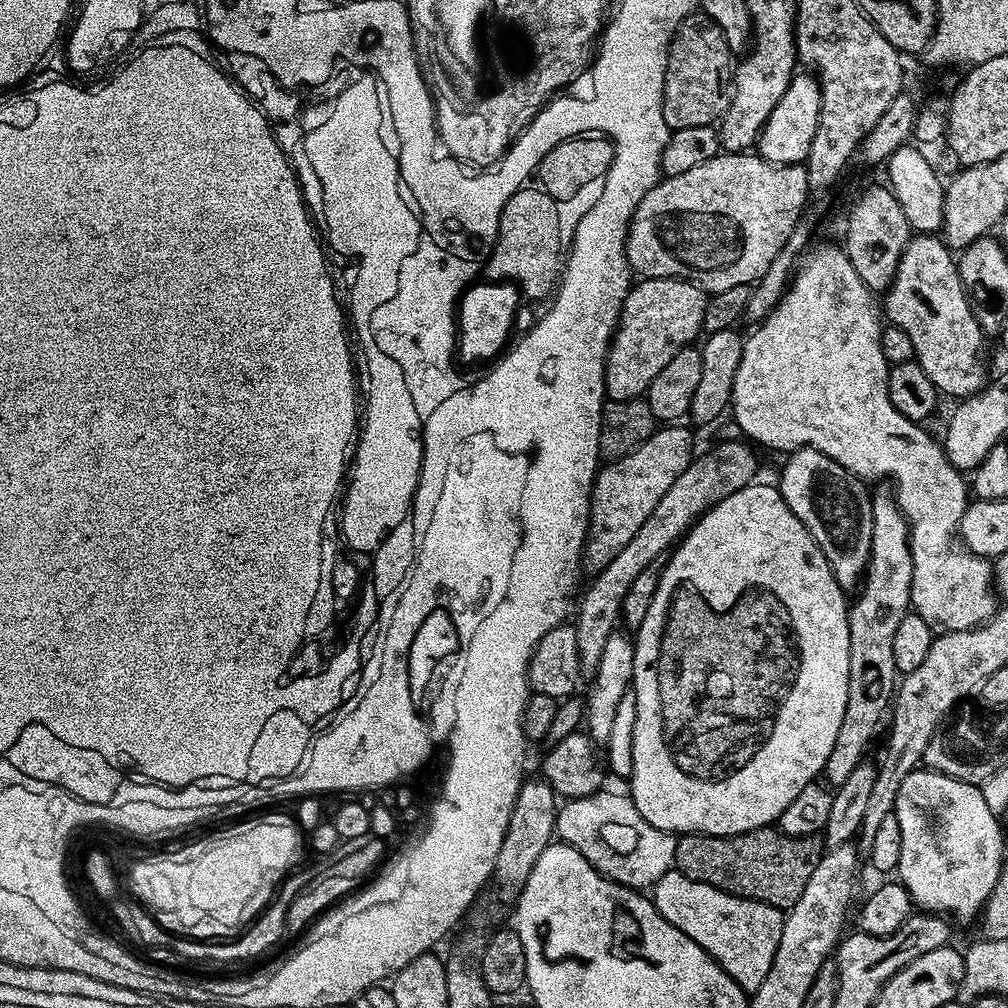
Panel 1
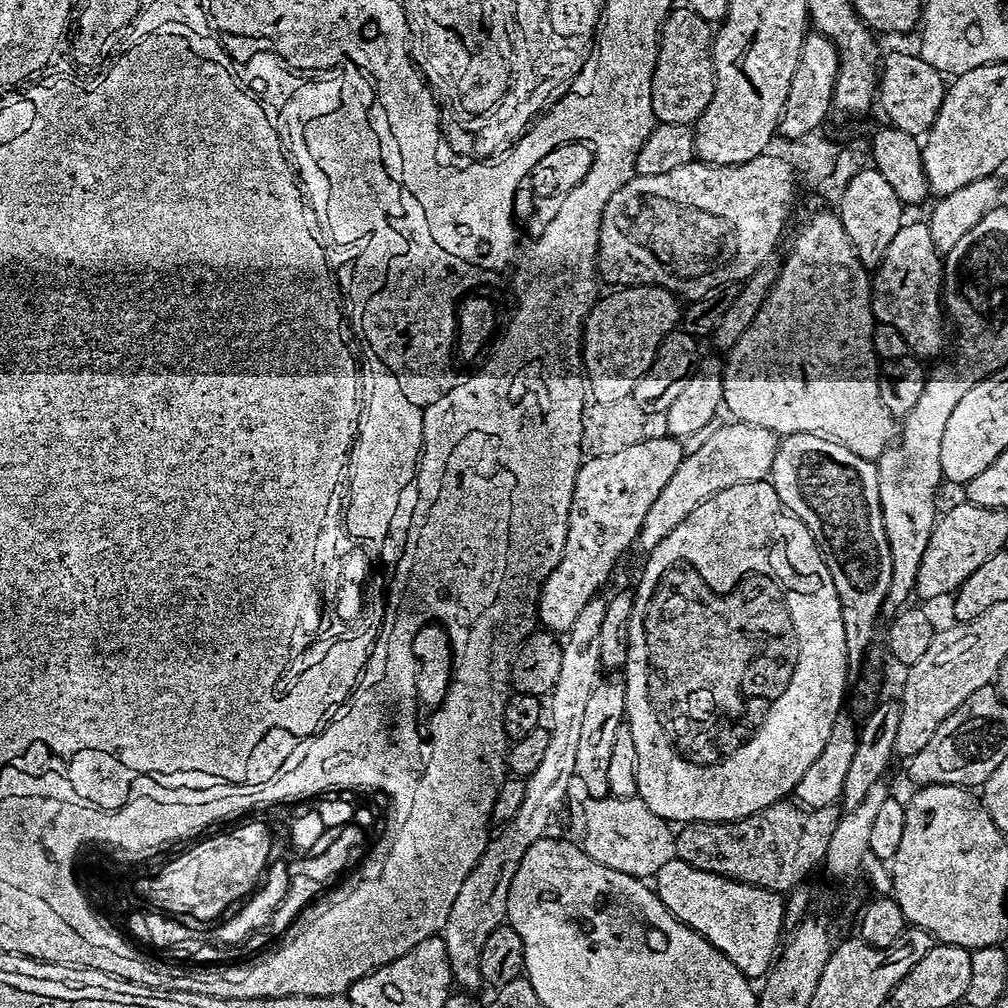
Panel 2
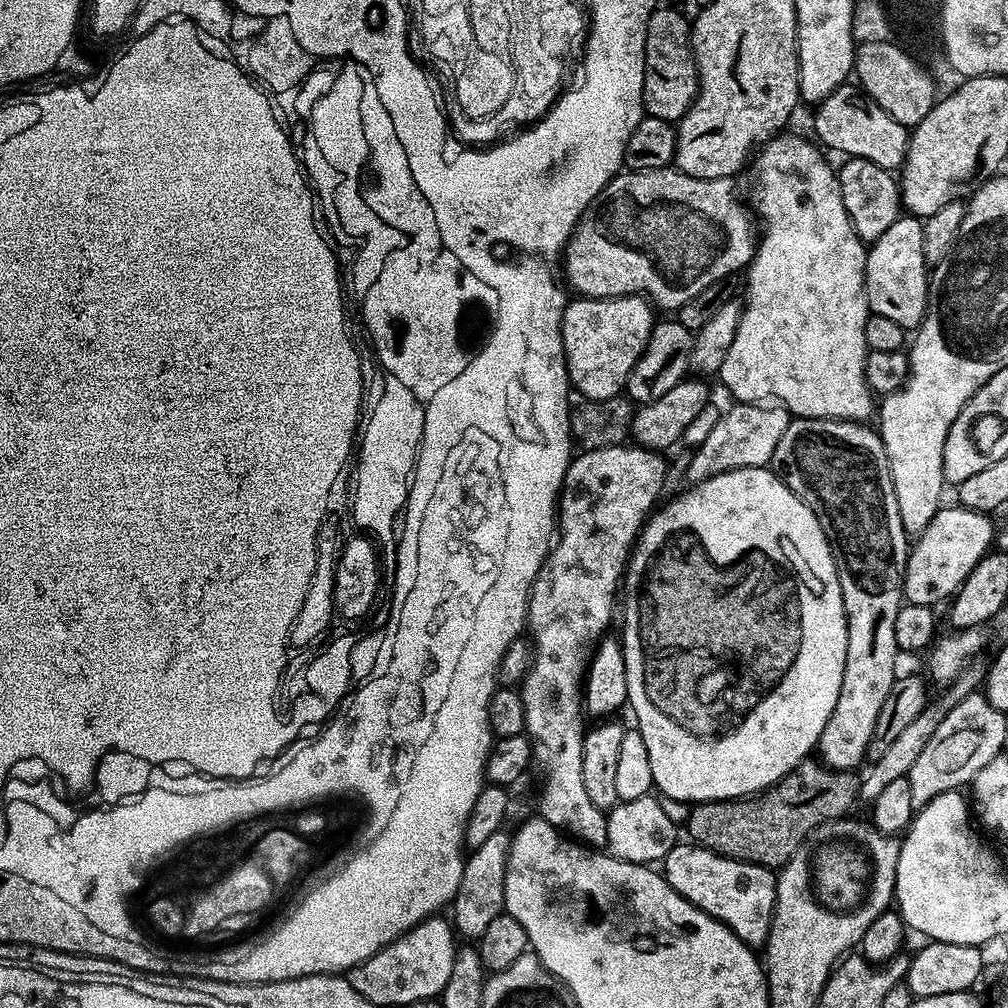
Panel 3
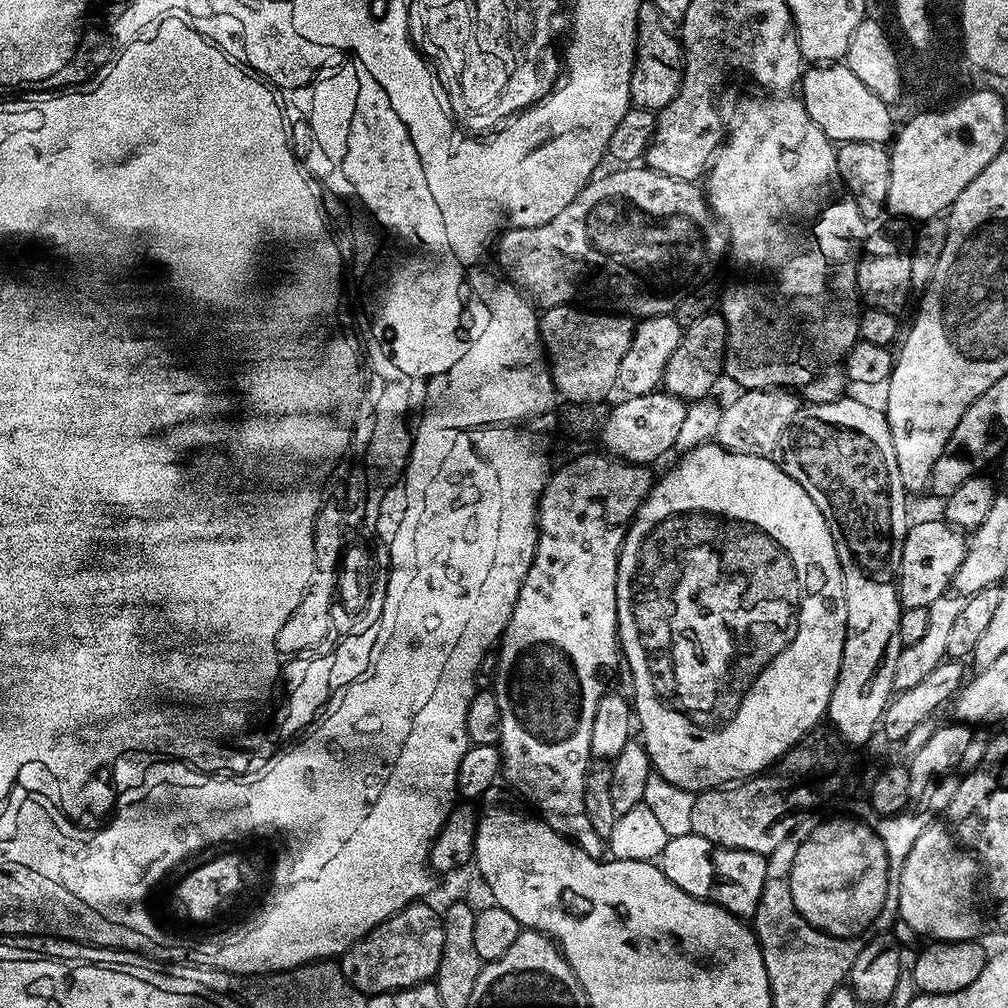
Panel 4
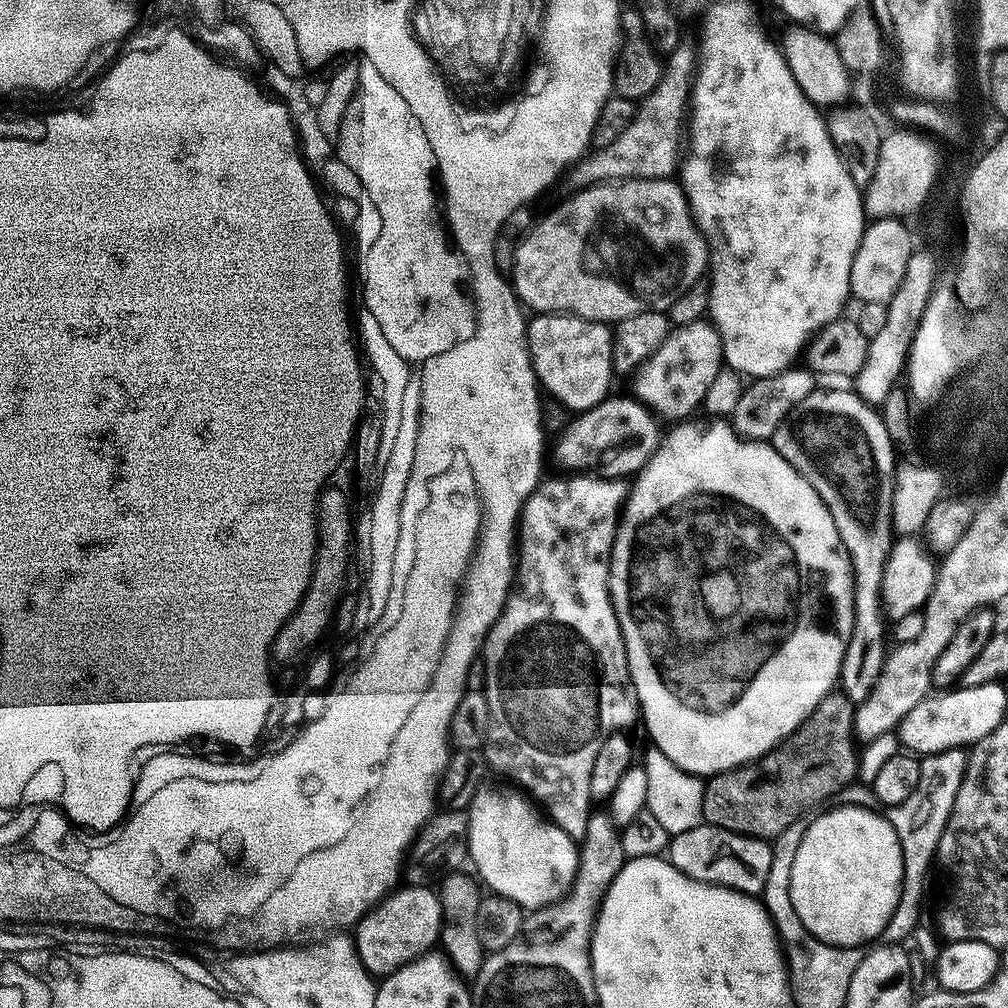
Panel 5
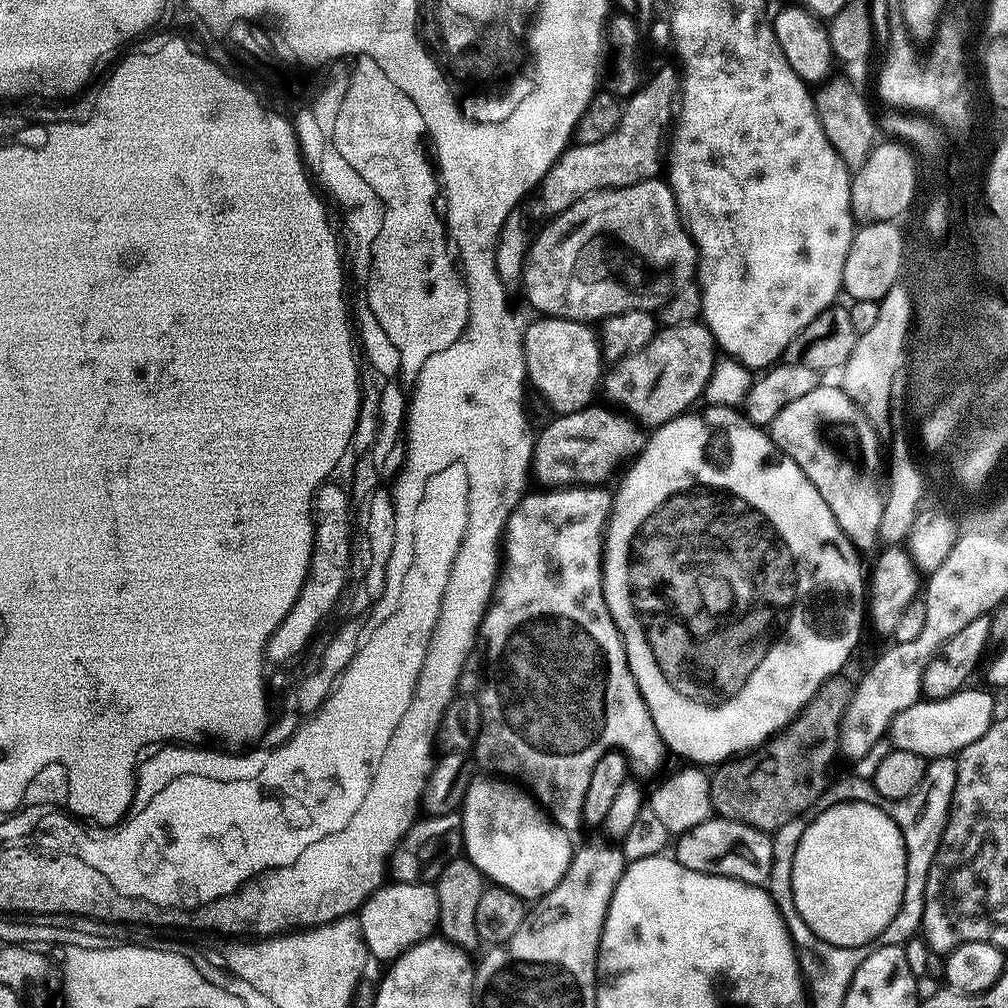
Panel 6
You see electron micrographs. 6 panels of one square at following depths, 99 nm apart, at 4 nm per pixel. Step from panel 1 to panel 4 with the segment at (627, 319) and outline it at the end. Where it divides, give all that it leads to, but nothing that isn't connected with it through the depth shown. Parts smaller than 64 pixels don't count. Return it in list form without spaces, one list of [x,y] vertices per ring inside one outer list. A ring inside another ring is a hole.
[[[559,304],[543,309],[539,313],[540,337],[557,393],[574,404],[599,405],[617,387],[618,366],[630,347],[634,320],[612,310],[583,312],[580,308],[583,307]]]

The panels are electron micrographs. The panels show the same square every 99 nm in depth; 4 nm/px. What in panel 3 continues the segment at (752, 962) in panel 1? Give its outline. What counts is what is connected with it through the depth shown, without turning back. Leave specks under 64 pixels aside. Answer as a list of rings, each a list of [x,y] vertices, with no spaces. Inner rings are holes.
[[[677,842],[664,855],[662,875],[679,896],[685,896],[695,908],[701,908],[707,916],[723,922],[742,943],[749,946],[762,946],[768,941],[768,931],[772,925],[772,911],[776,905],[777,873],[773,869],[764,868],[761,864],[753,864],[744,858],[720,856],[708,848],[701,848],[700,845],[691,842],[685,842],[685,844]]]

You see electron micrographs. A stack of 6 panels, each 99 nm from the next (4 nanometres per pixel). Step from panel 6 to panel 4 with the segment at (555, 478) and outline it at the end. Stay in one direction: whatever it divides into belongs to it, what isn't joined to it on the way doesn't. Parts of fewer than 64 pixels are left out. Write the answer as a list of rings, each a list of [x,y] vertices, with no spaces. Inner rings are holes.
[[[657,390],[641,396],[627,396],[621,399],[621,404],[616,404],[605,415],[602,421],[602,433],[604,432],[603,451],[607,455],[623,460],[629,464],[651,465],[651,460],[656,460],[659,456],[667,454],[671,448],[677,447],[676,439],[678,434],[682,434],[682,422],[686,422],[686,410],[688,404],[679,400],[677,396],[671,396],[669,392]]]

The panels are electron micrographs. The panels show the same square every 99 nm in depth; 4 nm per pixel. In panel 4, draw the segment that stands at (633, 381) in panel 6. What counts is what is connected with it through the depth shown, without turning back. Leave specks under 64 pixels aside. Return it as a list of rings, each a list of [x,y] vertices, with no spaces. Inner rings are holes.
[[[714,310],[698,318],[698,322],[687,325],[682,333],[678,348],[666,362],[662,388],[671,396],[677,396],[685,402],[702,400],[711,393],[708,391],[715,386],[716,379],[721,379],[724,370],[724,351],[728,345],[728,327],[723,315]]]

